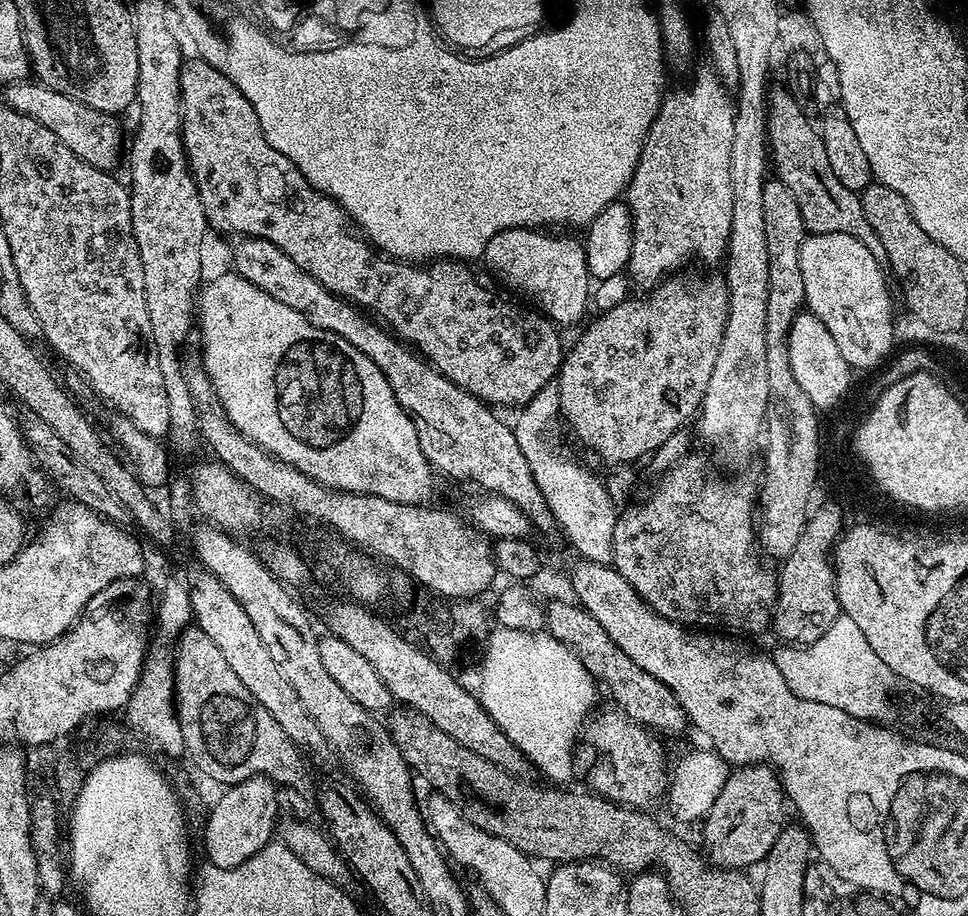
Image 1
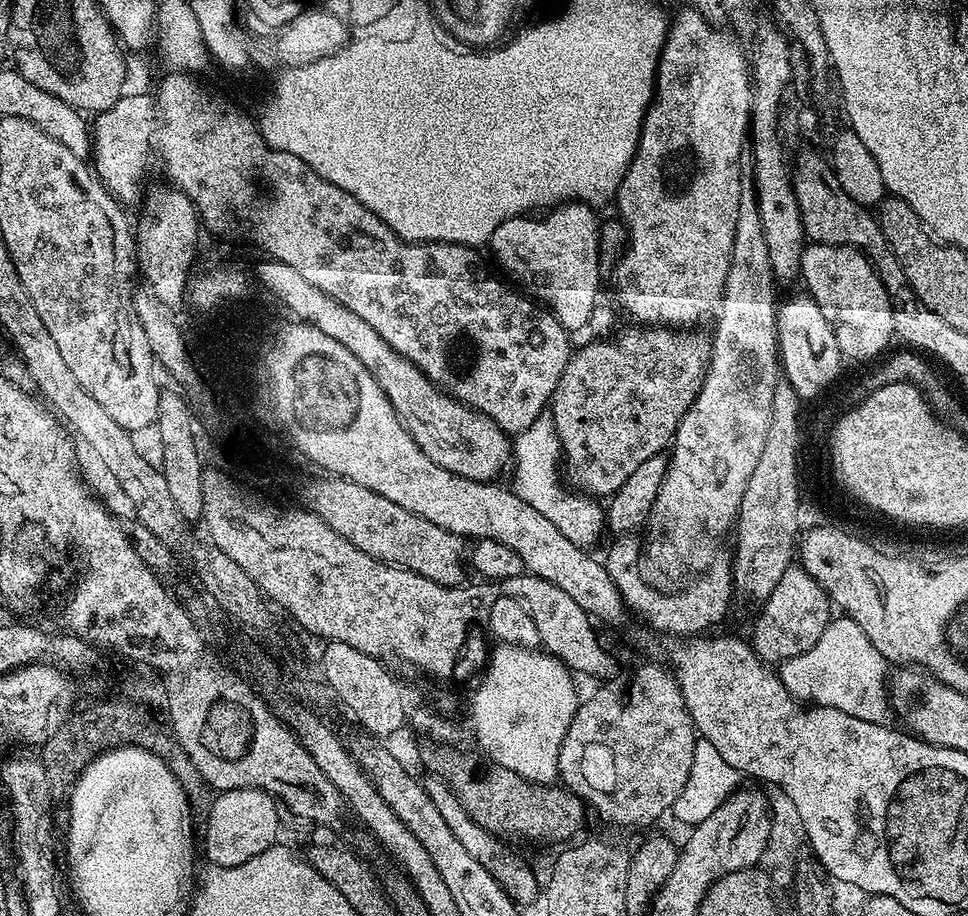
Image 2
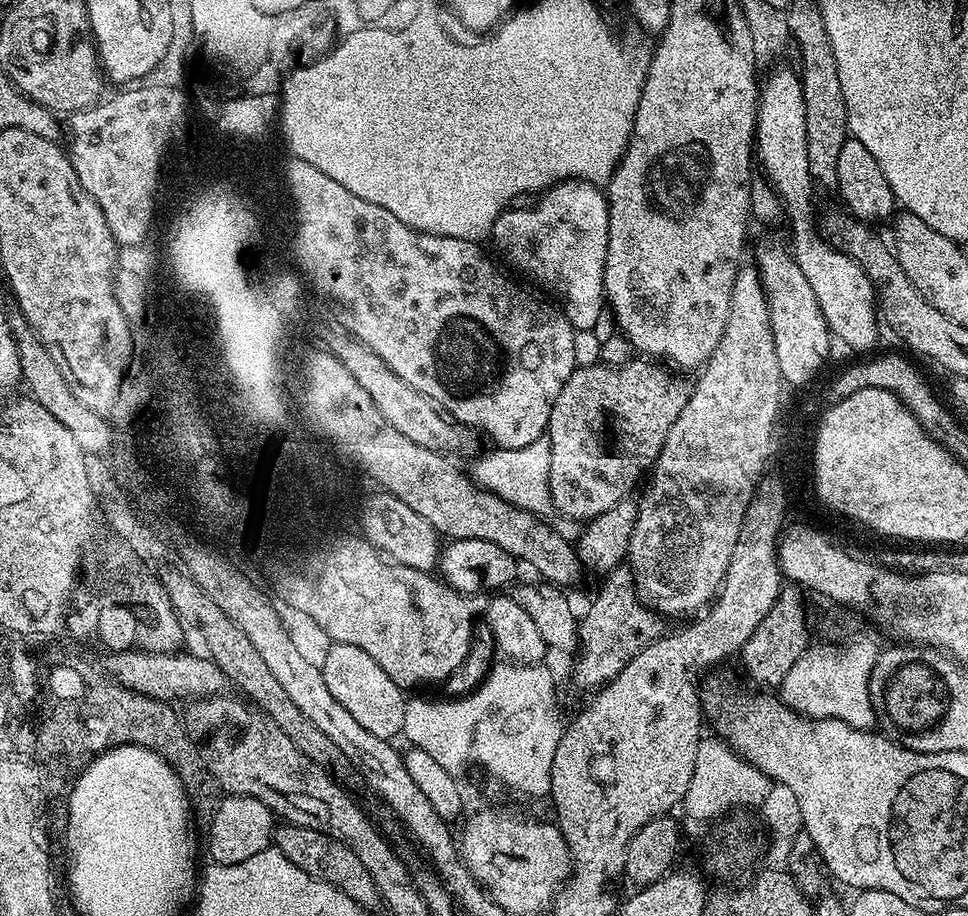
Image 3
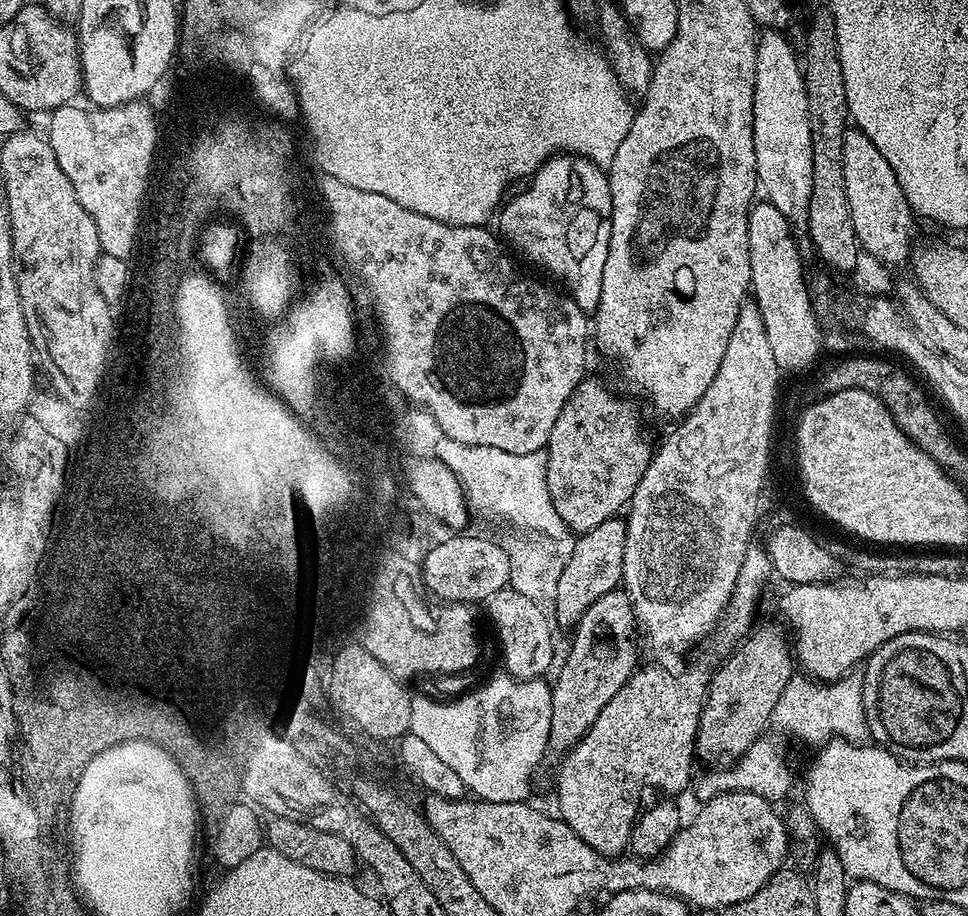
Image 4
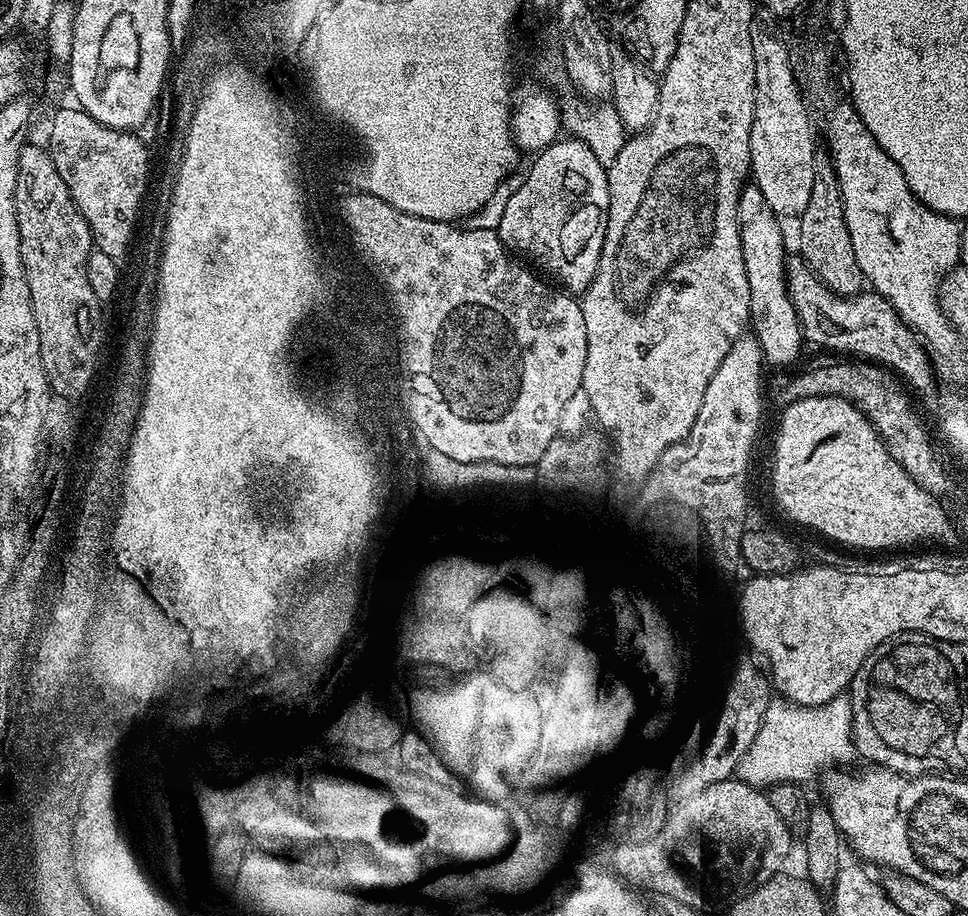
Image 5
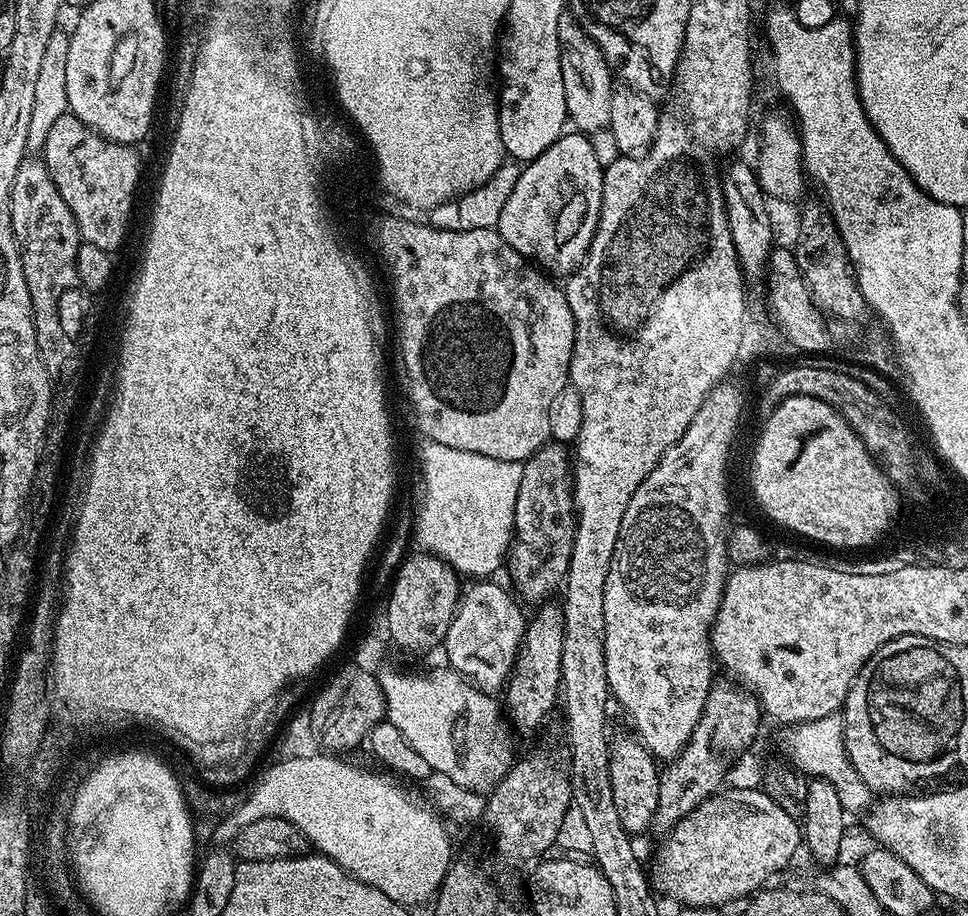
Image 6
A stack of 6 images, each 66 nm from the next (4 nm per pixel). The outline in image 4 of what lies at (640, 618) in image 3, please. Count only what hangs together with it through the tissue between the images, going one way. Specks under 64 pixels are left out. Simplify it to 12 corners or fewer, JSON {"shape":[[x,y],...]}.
{"shape":[[627,592],[602,594],[550,684],[563,754],[636,671]]}

